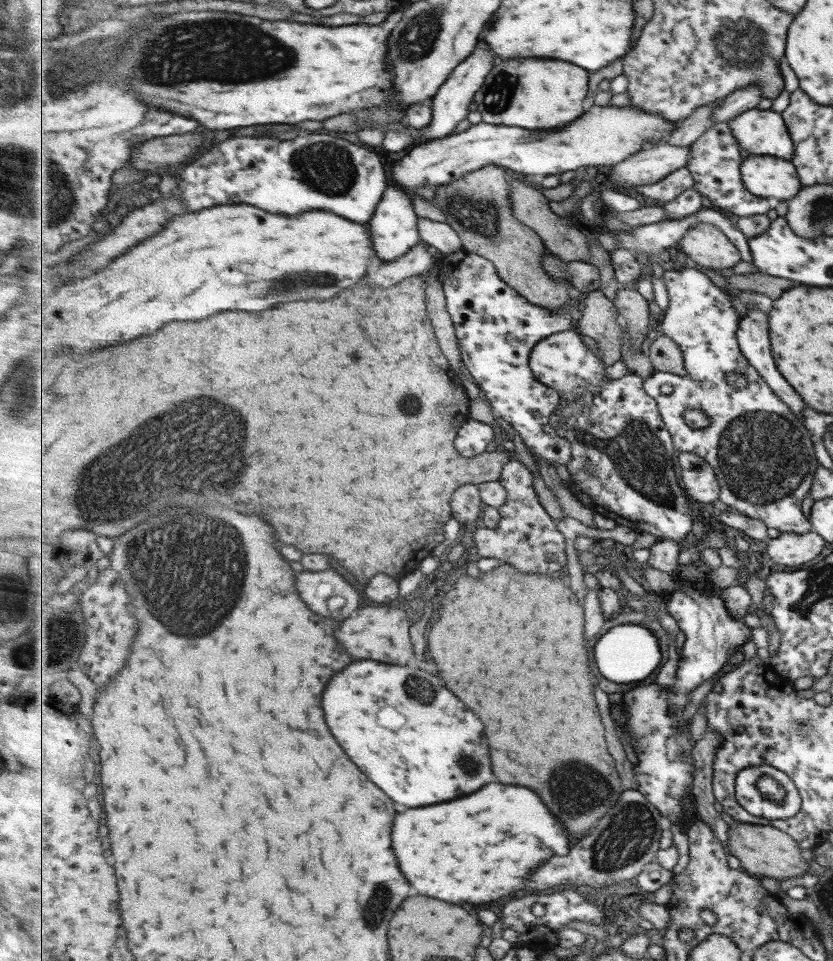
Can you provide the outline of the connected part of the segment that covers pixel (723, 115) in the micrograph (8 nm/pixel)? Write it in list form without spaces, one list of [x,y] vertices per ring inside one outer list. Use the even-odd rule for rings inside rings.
[[[754,84],[754,86],[746,86],[746,88],[740,89],[717,106],[716,113],[714,113],[716,124],[730,123],[732,120],[736,120],[740,114],[760,106],[760,102],[764,99],[760,86]]]

